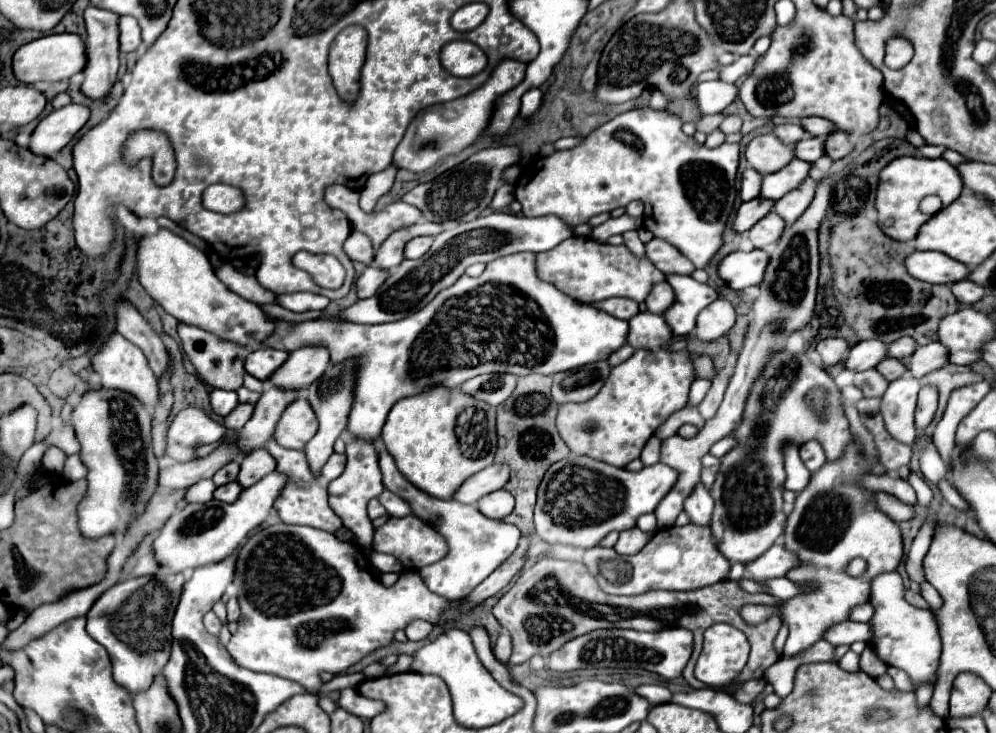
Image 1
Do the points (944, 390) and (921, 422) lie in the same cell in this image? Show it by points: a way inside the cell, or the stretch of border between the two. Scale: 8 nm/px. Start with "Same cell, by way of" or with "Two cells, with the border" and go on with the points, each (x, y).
Two cells, with the border (923, 386), (936, 387), (937, 394), (939, 395), (938, 408), (933, 418), (933, 421), (927, 426), (927, 428), (923, 432)

